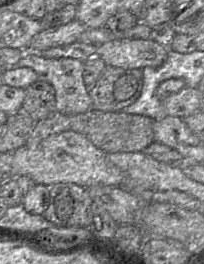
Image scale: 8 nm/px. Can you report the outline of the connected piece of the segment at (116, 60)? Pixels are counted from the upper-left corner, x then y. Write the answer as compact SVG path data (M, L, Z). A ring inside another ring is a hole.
M116 38L97 47L99 56L106 66L122 68L160 67L167 59L168 47L152 38Z

